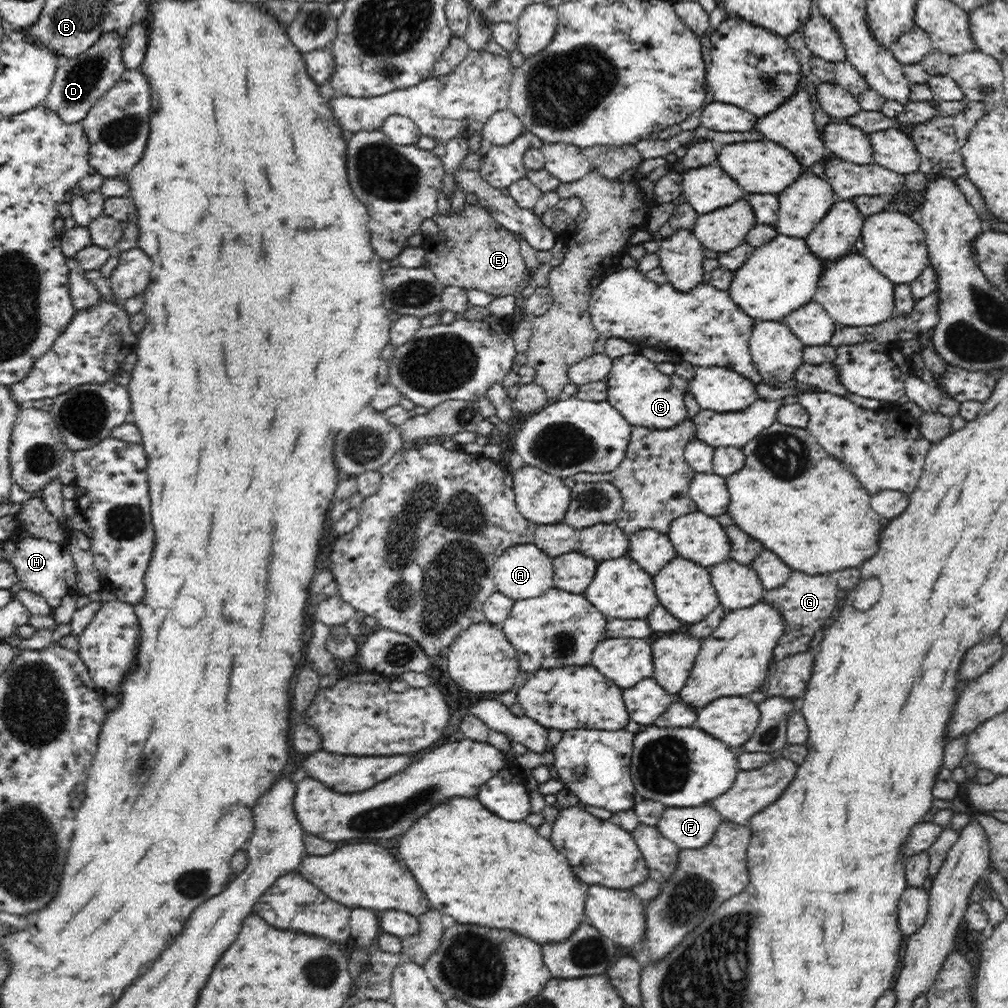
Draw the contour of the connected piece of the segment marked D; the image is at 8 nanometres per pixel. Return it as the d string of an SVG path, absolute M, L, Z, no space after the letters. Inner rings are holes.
M118 30L102 32L98 42L94 42L86 52L74 58L60 57L44 105L49 110L55 110L68 124L84 120L93 104L108 92L121 79L122 73L128 69L123 61L124 39L125 34Z

